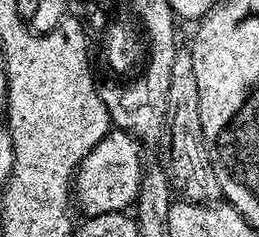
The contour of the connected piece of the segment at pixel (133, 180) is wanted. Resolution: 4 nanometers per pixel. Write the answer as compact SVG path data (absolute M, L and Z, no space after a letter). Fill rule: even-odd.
M113 128L101 141L82 159L74 174L74 201L81 214L93 217L107 213L119 213L127 210L139 195L139 187L146 172L144 157L140 154L141 142L121 129Z

